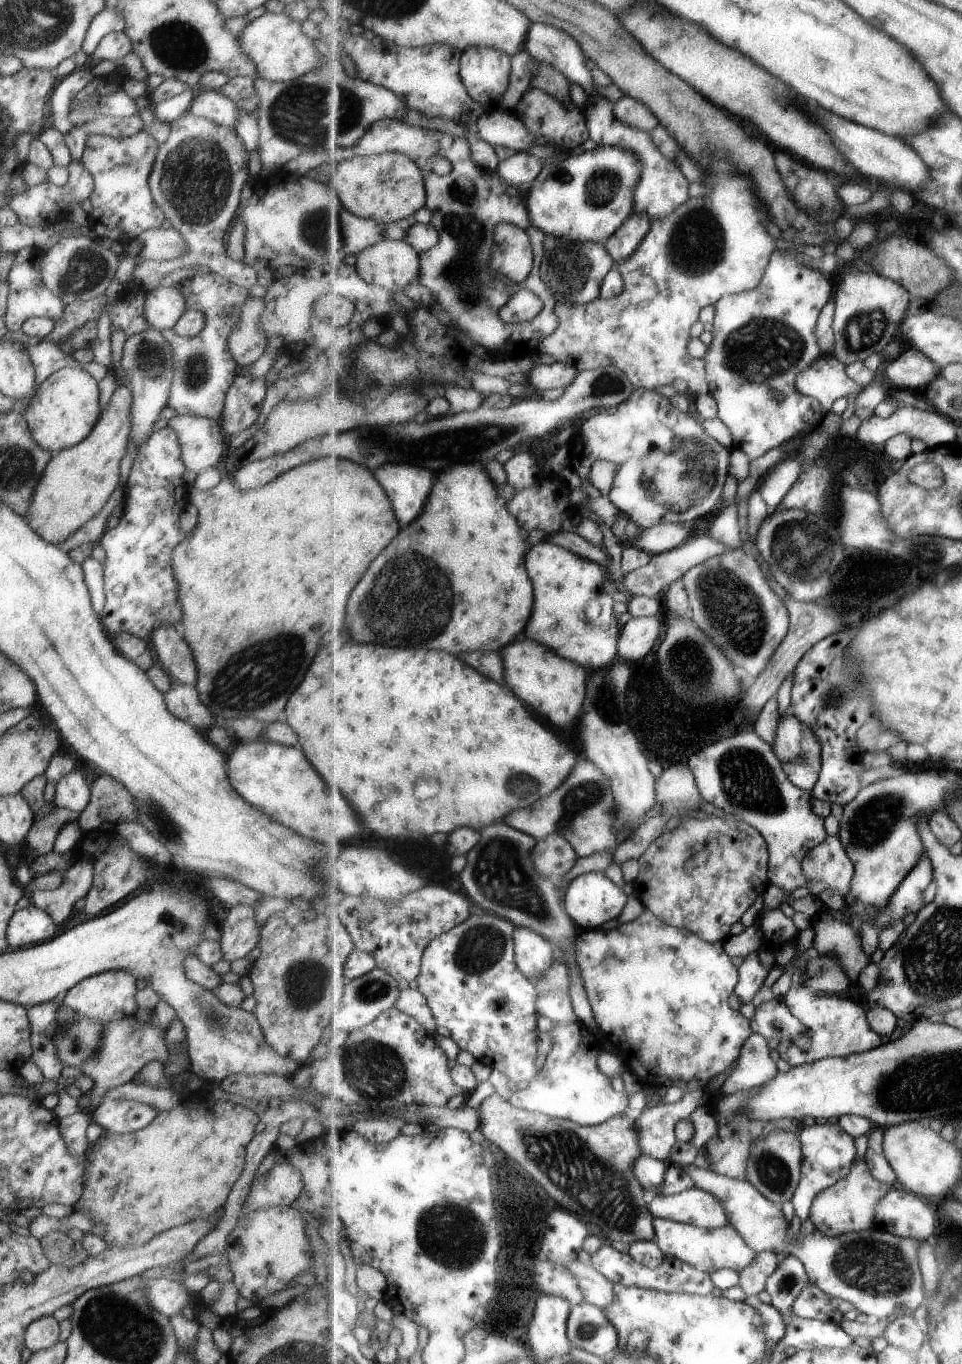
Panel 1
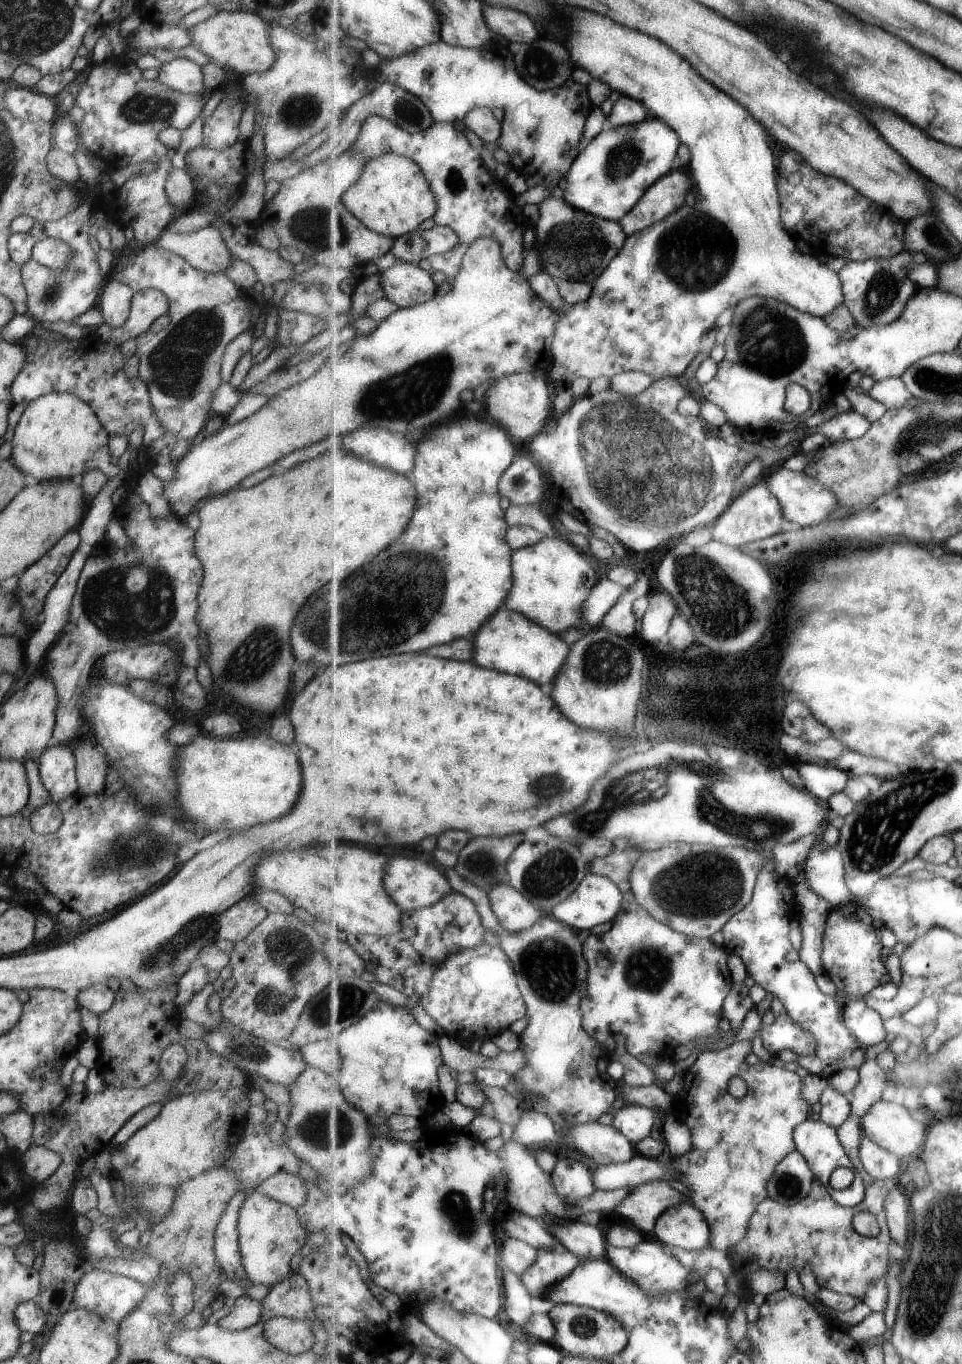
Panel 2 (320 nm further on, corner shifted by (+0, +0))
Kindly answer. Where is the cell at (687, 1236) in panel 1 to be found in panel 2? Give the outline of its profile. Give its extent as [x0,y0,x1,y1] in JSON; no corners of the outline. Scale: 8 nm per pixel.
[654,1200,712,1251]

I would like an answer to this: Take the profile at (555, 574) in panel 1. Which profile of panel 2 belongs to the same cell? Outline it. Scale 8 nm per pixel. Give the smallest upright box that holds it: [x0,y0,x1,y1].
[505,535,600,635]

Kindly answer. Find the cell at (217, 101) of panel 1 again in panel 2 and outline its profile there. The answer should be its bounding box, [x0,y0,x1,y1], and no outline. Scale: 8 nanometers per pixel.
[157,57,204,95]

